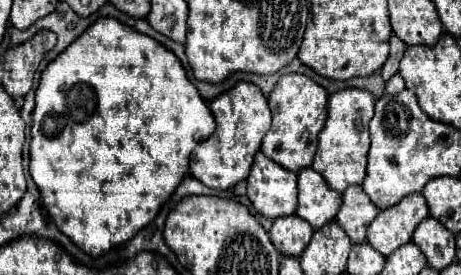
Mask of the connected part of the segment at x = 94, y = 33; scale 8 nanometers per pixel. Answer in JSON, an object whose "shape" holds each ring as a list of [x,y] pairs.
{"shape":[[[113,17],[97,19],[85,31],[85,35],[79,35],[79,39],[75,39],[75,43],[71,43],[71,47],[67,47],[67,51],[59,53],[43,69],[39,87],[35,91],[35,103],[37,105],[35,105],[35,111],[31,115],[33,117],[33,127],[31,127],[31,165],[29,165],[29,173],[31,173],[33,181],[37,183],[37,187],[41,191],[41,199],[43,199],[45,209],[49,211],[49,215],[53,217],[53,221],[57,223],[61,233],[65,233],[79,249],[83,249],[85,253],[89,253],[93,257],[99,257],[101,253],[109,251],[115,245],[127,243],[129,239],[135,237],[135,233],[139,229],[143,229],[147,223],[151,223],[155,219],[161,205],[171,197],[171,193],[177,189],[181,179],[189,173],[189,159],[191,159],[191,153],[193,153],[195,145],[215,129],[215,121],[213,121],[213,113],[211,113],[209,105],[199,95],[195,85],[187,79],[185,69],[183,69],[181,61],[175,57],[175,53],[171,49],[163,47],[153,37],[137,33],[135,29],[119,23]]]}

